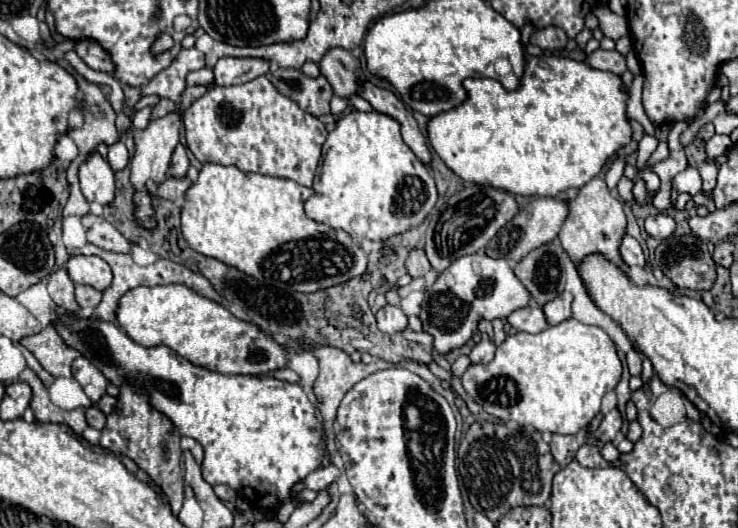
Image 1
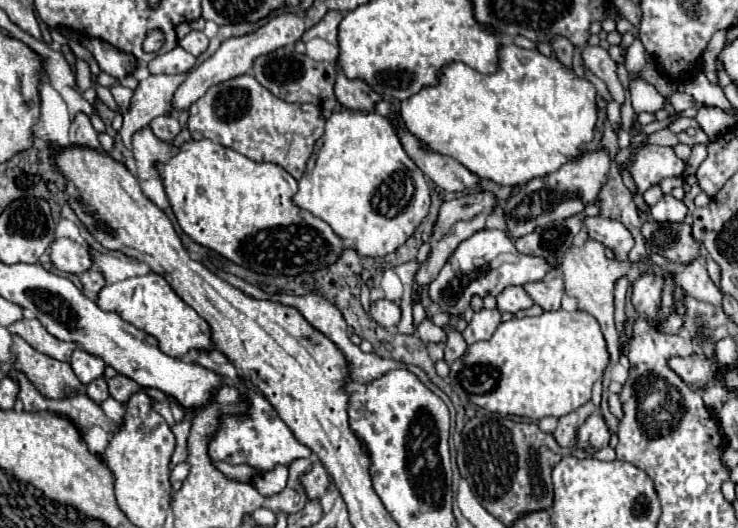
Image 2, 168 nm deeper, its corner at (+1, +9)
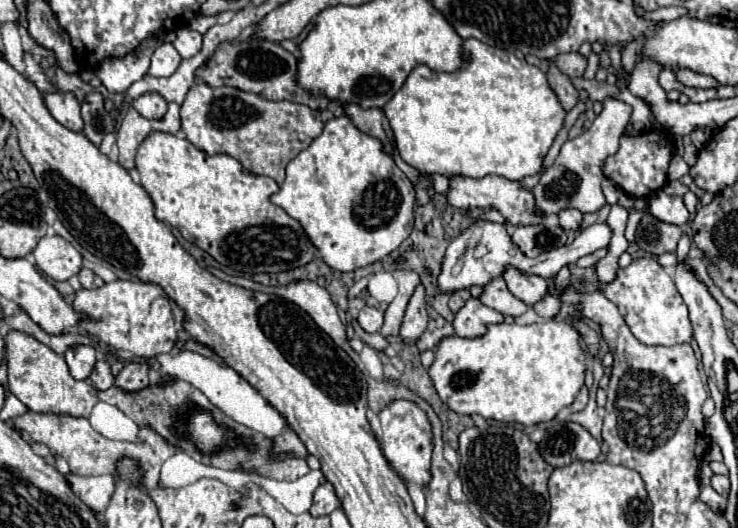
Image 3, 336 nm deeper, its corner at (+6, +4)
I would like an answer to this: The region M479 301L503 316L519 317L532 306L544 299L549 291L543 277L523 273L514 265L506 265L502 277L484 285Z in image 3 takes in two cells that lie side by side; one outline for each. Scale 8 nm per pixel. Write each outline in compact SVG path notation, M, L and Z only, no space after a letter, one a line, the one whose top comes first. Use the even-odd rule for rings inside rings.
M506 265L502 278L507 284L510 293L523 303L535 305L544 299L549 291L548 283L543 277L523 273L514 265Z
M497 277L484 285L479 301L490 309L499 311L503 316L519 317L528 309L527 304L510 293L502 277Z

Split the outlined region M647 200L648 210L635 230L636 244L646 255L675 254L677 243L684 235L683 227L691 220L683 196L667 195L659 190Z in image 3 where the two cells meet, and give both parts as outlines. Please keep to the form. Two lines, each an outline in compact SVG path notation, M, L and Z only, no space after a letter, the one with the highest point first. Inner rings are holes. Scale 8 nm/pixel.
M659 190L647 200L647 211L659 221L684 227L691 220L683 196L667 195L665 191Z
M647 211L637 225L635 241L646 255L657 257L663 253L675 254L683 231L682 226L659 221Z

